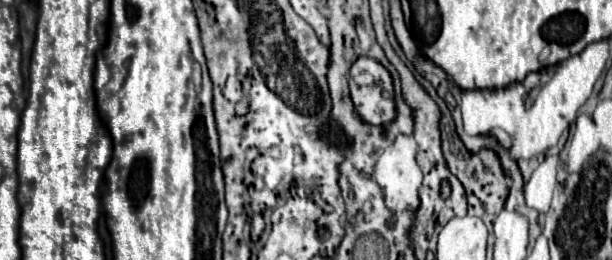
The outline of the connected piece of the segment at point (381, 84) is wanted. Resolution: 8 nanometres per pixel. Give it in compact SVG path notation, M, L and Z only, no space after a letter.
M358 58L350 68L350 98L360 120L368 124L388 124L394 118L392 78L384 66L372 58Z

